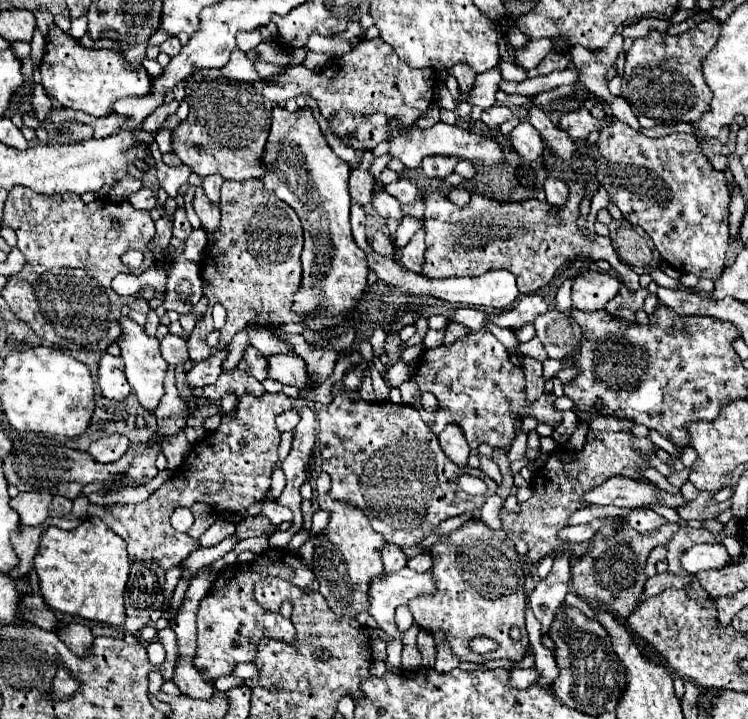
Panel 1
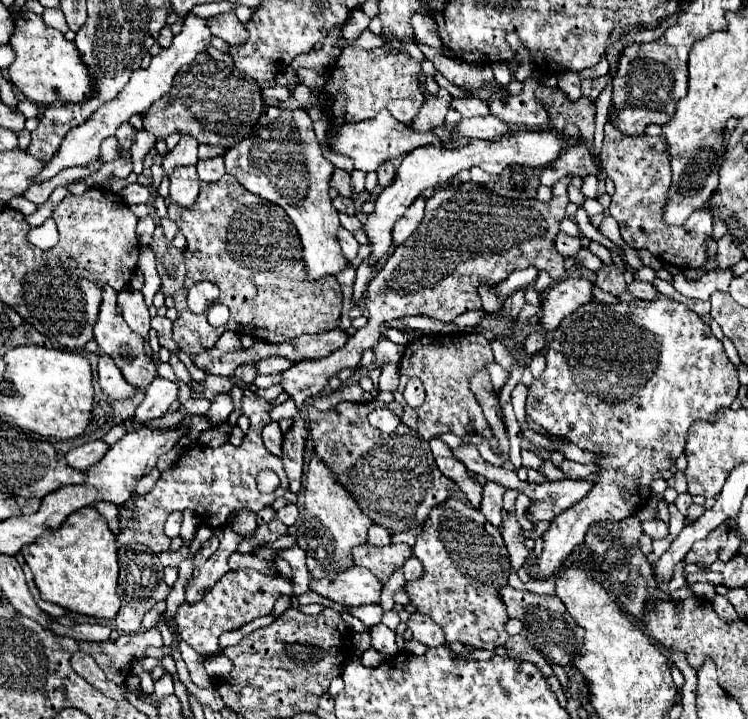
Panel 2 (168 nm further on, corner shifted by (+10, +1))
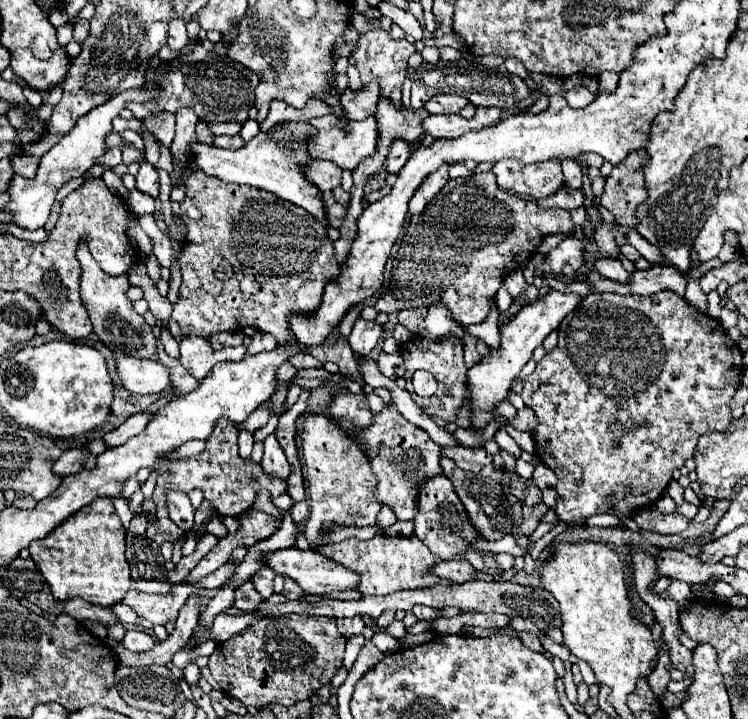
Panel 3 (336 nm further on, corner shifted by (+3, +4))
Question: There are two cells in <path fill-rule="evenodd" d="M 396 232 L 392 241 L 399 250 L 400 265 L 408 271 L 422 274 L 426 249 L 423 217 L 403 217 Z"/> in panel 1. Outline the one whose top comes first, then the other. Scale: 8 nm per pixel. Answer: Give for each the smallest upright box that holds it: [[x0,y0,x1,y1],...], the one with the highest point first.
[[392,217,424,250],[399,228,426,274]]

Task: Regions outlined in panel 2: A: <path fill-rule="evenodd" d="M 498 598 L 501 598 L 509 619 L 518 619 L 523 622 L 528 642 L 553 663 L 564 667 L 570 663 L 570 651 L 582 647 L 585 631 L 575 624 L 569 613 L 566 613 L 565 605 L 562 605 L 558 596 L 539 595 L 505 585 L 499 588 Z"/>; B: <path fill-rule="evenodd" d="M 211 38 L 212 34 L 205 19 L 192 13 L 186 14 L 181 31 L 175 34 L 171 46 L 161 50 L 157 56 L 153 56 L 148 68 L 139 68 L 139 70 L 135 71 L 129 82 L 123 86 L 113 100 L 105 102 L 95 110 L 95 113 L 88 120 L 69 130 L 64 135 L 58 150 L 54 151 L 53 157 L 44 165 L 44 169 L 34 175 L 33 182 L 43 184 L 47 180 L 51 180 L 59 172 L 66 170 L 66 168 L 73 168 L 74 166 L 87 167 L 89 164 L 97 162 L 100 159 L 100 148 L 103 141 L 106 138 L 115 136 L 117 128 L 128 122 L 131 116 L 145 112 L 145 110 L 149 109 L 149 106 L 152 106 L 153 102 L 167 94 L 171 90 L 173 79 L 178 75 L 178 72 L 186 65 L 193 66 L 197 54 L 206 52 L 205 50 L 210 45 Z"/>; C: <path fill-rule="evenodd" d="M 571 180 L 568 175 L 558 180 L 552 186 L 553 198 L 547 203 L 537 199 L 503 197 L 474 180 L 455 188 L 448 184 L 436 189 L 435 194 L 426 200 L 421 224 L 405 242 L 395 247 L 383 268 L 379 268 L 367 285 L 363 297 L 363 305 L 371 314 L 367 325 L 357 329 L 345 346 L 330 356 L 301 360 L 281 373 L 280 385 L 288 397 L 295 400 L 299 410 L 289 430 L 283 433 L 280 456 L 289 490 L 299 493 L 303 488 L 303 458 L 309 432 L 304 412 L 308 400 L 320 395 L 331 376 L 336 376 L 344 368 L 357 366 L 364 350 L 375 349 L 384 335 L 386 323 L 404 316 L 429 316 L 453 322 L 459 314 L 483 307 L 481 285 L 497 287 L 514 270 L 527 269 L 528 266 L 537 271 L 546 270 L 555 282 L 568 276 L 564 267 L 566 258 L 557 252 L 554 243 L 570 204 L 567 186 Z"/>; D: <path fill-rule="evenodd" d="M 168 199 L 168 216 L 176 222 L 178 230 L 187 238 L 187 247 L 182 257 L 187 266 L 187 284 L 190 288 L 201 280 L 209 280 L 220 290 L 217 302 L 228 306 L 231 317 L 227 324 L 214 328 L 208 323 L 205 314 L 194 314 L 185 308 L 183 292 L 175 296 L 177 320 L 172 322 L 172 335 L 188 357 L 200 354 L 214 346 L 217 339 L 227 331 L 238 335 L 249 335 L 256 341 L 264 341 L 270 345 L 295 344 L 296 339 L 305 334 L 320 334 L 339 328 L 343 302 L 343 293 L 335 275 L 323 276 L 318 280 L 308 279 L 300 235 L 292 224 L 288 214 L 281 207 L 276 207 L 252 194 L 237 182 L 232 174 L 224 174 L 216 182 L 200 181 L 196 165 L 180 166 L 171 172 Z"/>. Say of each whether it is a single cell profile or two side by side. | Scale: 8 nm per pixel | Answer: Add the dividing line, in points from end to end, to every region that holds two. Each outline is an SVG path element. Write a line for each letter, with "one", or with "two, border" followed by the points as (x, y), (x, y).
A: one
B: one
C: one
D: two, border (200, 181), (196, 200), (191, 204), (168, 202)

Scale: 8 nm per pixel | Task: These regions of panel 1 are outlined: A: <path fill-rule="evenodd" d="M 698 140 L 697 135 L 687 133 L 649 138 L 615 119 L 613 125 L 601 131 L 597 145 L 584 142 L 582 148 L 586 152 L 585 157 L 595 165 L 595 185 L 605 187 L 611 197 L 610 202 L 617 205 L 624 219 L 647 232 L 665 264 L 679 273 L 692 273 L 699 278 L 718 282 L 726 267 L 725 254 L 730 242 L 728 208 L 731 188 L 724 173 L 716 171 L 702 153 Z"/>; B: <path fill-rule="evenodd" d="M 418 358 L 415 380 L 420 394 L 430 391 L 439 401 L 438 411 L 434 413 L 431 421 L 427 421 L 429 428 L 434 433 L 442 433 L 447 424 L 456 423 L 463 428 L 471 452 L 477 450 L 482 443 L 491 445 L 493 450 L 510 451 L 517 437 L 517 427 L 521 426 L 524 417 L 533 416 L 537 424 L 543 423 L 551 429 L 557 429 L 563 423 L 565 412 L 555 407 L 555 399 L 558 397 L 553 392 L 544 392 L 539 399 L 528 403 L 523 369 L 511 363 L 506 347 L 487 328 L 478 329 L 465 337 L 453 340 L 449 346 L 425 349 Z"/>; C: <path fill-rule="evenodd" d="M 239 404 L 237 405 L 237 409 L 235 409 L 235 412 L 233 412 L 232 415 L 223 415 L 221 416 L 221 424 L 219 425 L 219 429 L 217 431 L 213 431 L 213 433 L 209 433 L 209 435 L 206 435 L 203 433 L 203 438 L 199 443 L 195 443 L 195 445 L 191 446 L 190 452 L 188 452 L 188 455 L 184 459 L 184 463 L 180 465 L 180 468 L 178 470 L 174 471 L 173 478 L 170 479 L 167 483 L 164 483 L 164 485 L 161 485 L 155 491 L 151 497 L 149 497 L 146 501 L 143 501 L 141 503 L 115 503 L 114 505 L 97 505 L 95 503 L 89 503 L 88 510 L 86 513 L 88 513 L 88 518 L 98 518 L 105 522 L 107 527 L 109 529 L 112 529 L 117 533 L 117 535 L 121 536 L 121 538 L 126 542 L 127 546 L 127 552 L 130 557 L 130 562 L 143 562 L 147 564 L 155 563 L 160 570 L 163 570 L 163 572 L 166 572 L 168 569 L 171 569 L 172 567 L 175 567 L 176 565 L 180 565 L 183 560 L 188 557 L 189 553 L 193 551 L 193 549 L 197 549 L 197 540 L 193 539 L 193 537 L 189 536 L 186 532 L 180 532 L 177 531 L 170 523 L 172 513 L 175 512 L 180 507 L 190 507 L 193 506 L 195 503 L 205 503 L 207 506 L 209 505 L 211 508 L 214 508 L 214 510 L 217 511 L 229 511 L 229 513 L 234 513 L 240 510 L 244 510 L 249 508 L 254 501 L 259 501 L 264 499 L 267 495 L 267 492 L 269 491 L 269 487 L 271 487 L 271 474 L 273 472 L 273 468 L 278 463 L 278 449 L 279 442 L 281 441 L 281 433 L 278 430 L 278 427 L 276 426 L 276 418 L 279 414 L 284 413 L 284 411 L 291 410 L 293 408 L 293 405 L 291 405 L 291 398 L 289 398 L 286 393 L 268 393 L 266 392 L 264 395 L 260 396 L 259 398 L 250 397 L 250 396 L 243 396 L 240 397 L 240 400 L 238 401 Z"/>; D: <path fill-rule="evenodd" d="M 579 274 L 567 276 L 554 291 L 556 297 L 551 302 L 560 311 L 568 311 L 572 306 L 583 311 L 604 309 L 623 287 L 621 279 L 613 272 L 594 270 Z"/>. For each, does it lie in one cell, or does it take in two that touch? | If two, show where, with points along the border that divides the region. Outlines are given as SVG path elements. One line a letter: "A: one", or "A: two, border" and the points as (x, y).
A: one
B: one
C: one
D: two, border (575, 276), (571, 282), (570, 298), (572, 305)

